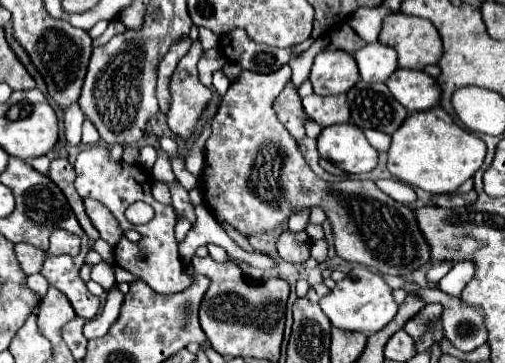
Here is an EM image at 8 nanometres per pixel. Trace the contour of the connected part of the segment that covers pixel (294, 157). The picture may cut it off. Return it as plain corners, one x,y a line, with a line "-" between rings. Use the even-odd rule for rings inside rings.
286,65
280,71
274,71
268,75
244,71
240,75
240,79
230,85
228,93
224,95
224,99
220,103
216,117
212,119
212,135
206,141
206,163
202,169
202,179
204,179
202,195
204,195
206,205
212,209
212,213
222,217
230,225
234,225
246,237
252,233
262,233
262,231
274,229
284,219
288,219
292,215
292,211
296,211
296,209
320,205
332,223
336,251
342,259
356,261
360,265
374,267
380,273
400,275
400,277
410,275
412,271
426,265
430,261
430,245
426,243
426,239
418,227
414,209
388,197
382,189
378,189
378,185
374,181
346,179
340,183
326,185
326,181
320,179
308,167
304,155
298,149
296,139
284,129
284,125
278,121
278,117
272,109
274,99
286,87
290,77
292,77
292,69
290,69
290,65

